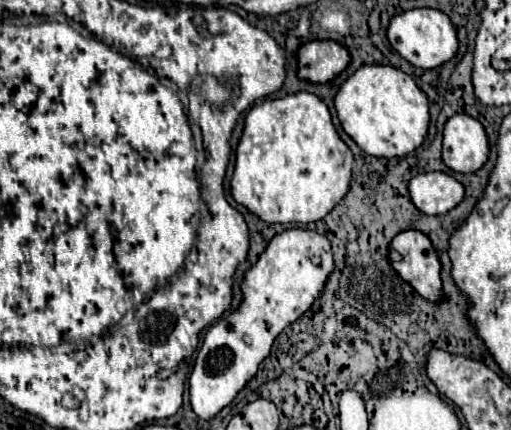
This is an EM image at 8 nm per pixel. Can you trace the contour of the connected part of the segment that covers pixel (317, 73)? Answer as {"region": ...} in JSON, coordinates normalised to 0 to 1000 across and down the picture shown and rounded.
{"region":[[[613,93],[581,116],[581,177],[605,191],[644,191],[683,149],[675,107],[652,93]]]}

